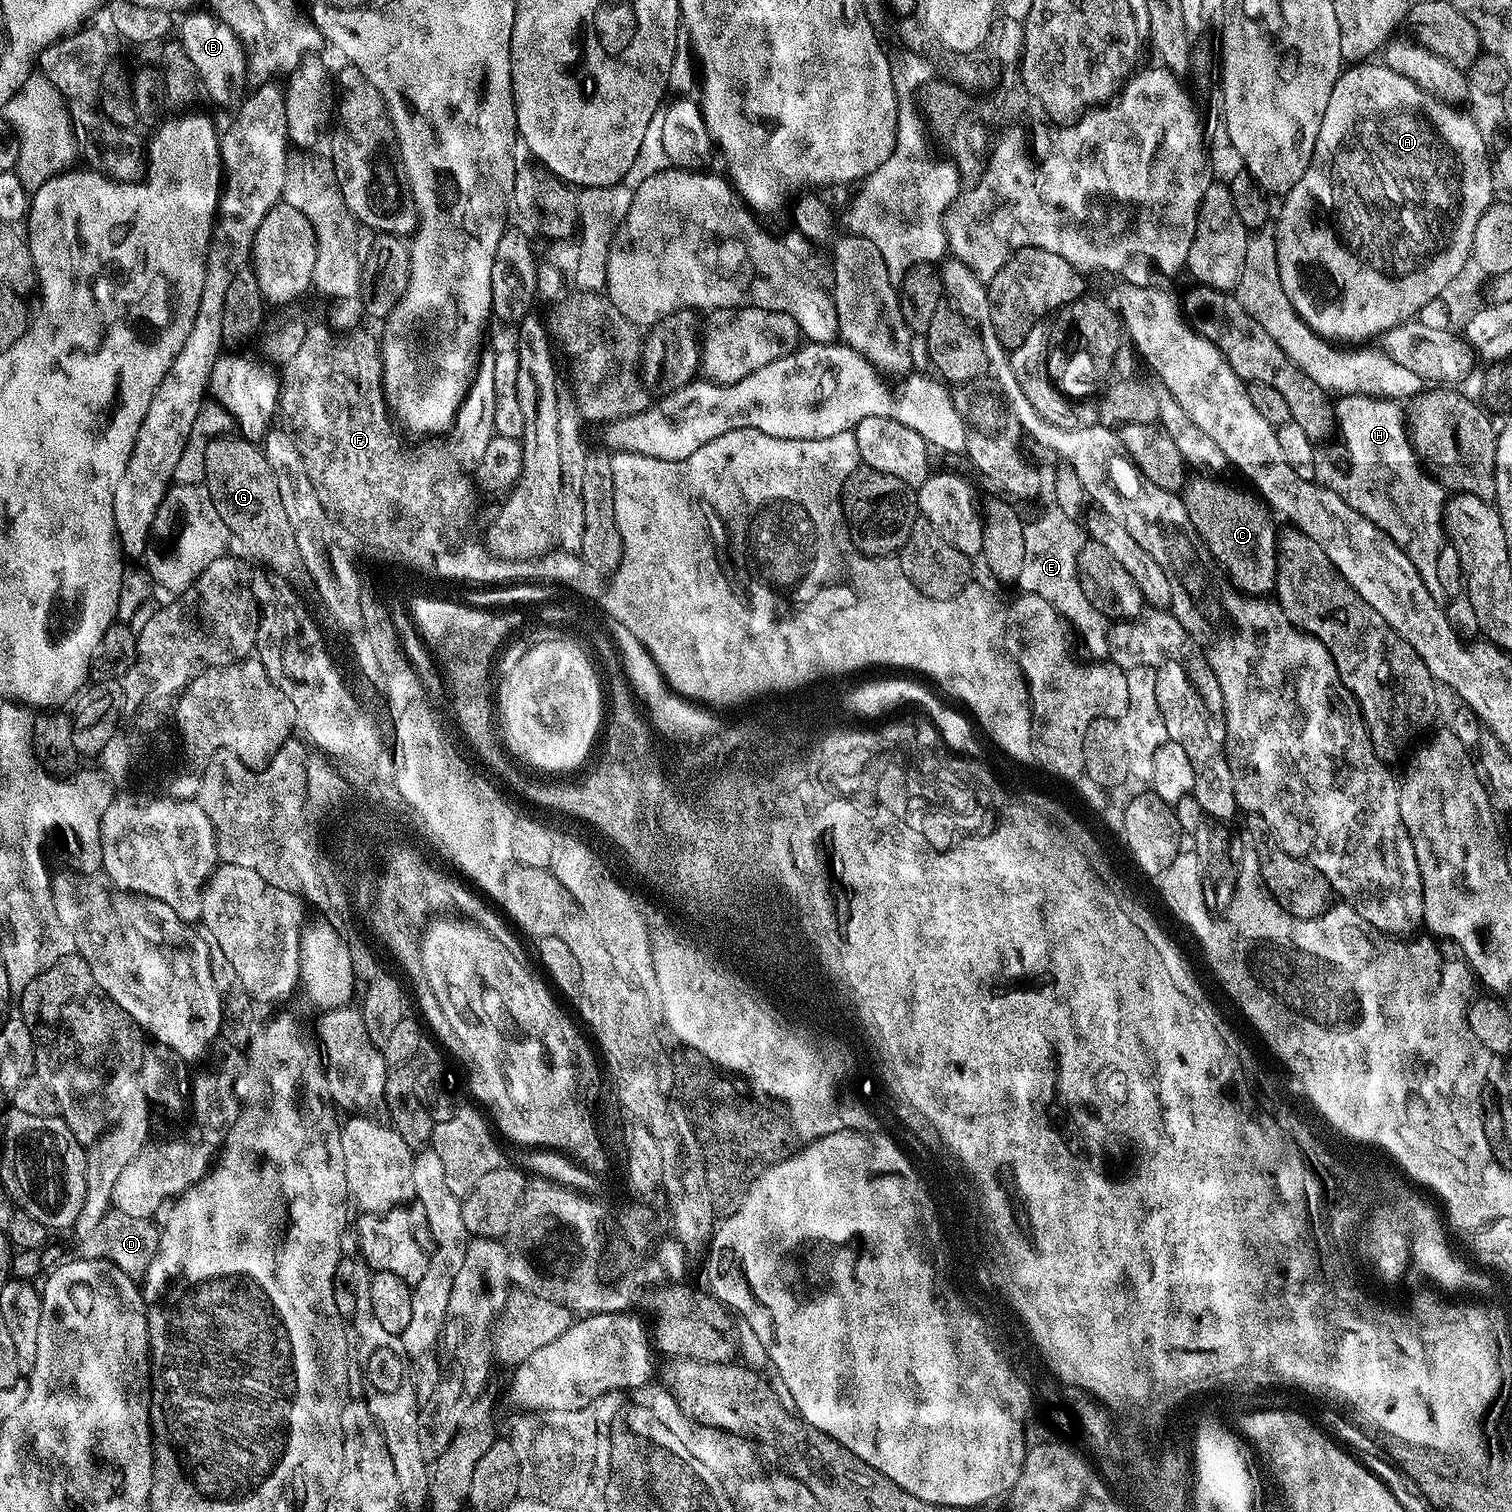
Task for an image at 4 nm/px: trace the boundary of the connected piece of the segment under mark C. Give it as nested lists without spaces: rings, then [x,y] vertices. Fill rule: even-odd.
[[[1196,480],[1191,484],[1192,481],[1183,489],[1182,499],[1186,514],[1190,514],[1193,533],[1207,551],[1208,548],[1212,551],[1211,559],[1216,559],[1224,567],[1225,574],[1229,576],[1227,579],[1243,595],[1249,598],[1267,597],[1276,586],[1278,535],[1269,509],[1259,499],[1243,500],[1208,480]]]

